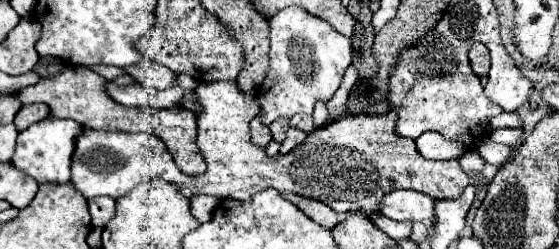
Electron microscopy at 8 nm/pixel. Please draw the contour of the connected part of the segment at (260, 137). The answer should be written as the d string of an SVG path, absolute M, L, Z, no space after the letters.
M261 114L251 120L251 126L249 126L249 128L251 128L251 142L253 142L255 146L265 148L265 146L271 142L271 132L269 132L267 126L263 126Z

